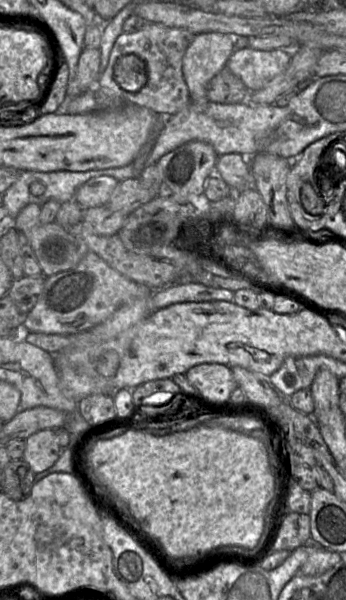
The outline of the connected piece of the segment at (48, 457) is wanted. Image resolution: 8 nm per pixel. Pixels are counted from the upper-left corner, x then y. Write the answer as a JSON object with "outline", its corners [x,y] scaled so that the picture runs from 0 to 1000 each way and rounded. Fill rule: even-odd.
{"outline":[[[118,717],[72,733],[64,767],[101,790],[110,790],[150,778],[179,750],[156,717]]]}

